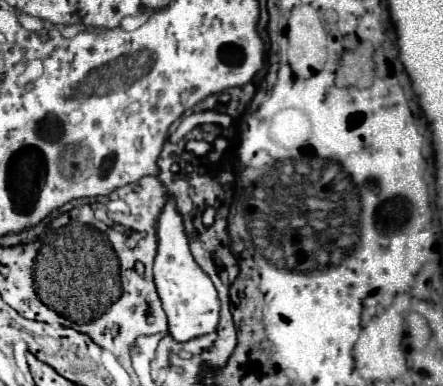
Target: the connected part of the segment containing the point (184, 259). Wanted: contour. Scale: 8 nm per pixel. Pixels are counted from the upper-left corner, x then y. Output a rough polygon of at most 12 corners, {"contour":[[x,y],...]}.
{"contour":[[172,201],[158,221],[156,291],[174,341],[218,325],[218,295],[196,265]]}

